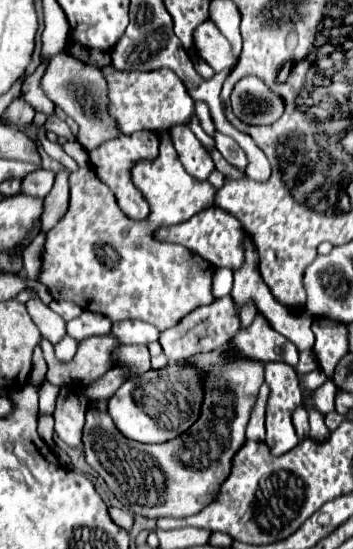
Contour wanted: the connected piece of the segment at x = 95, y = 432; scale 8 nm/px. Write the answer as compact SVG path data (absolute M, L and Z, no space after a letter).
M227 342L209 354L189 356L181 360L181 364L191 366L193 370L203 374L201 414L199 420L185 434L165 444L131 442L115 428L109 414L99 412L87 412L87 422L83 428L83 448L87 464L91 464L93 470L105 480L105 484L119 500L123 510L145 518L161 518L161 516L187 518L191 514L197 514L201 508L205 508L205 504L213 500L215 492L219 490L219 484L227 478L227 470L231 470L231 456L239 450L239 446L245 440L245 426L249 420L249 412L257 400L259 386L263 384L263 364L259 360L249 360L233 354L233 342Z

